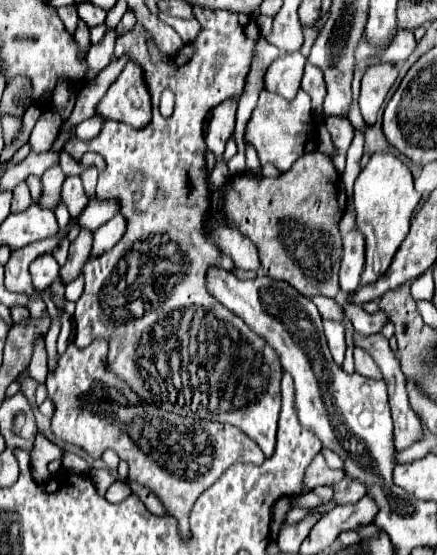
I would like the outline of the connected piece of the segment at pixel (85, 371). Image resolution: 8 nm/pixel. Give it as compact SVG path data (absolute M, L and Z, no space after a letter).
M96 340L82 350L70 344L62 356L58 354L56 368L46 378L48 398L54 402L52 432L58 440L84 448L92 458L102 458L106 448L114 450L120 460L128 462L130 480L150 488L168 514L178 518L182 538L190 538L186 516L196 498L232 464L262 464L264 454L232 424L186 418L142 402L108 370L102 362L102 350L108 350L108 342Z

